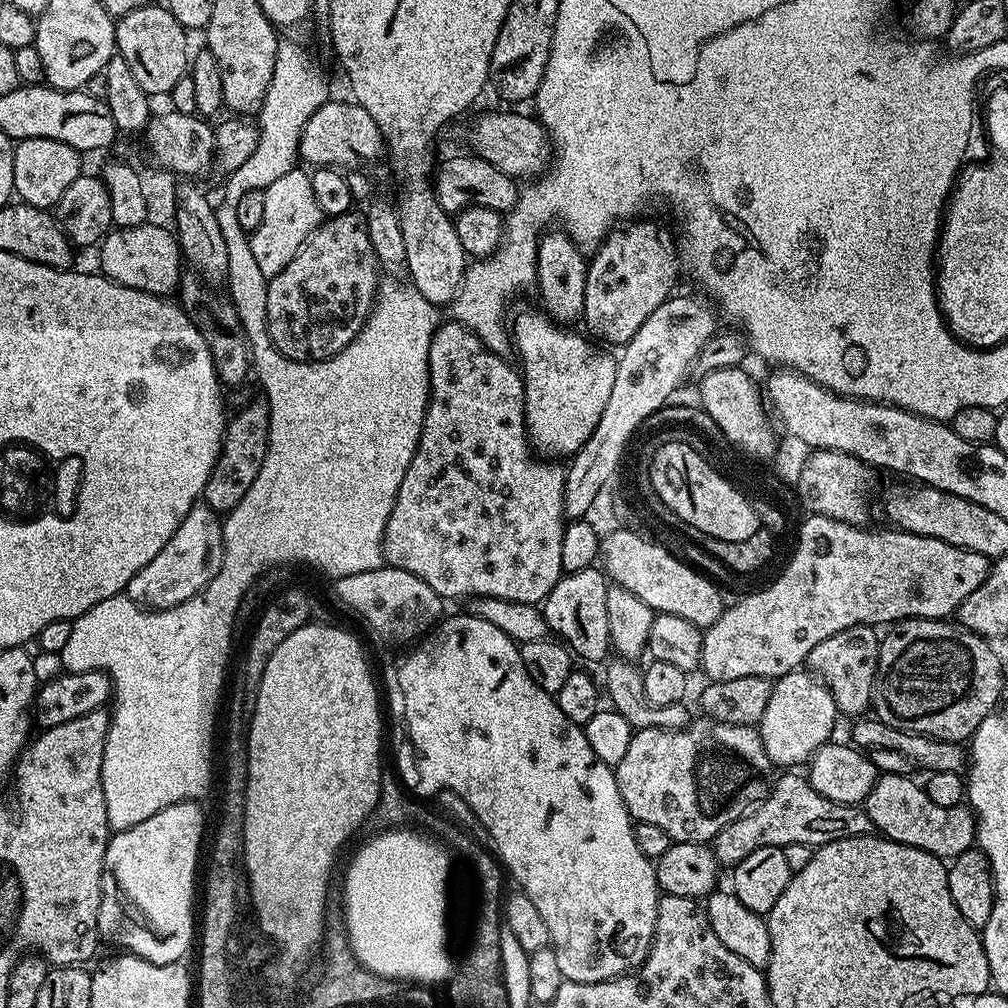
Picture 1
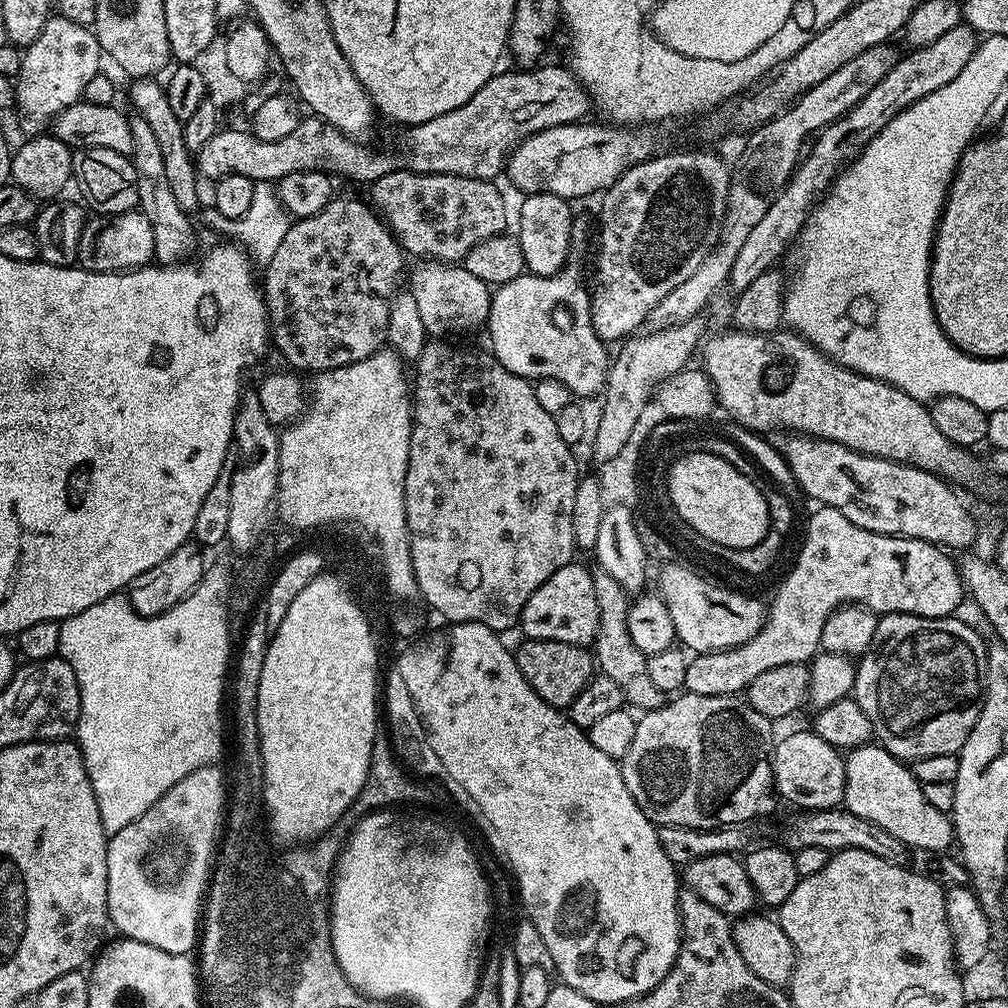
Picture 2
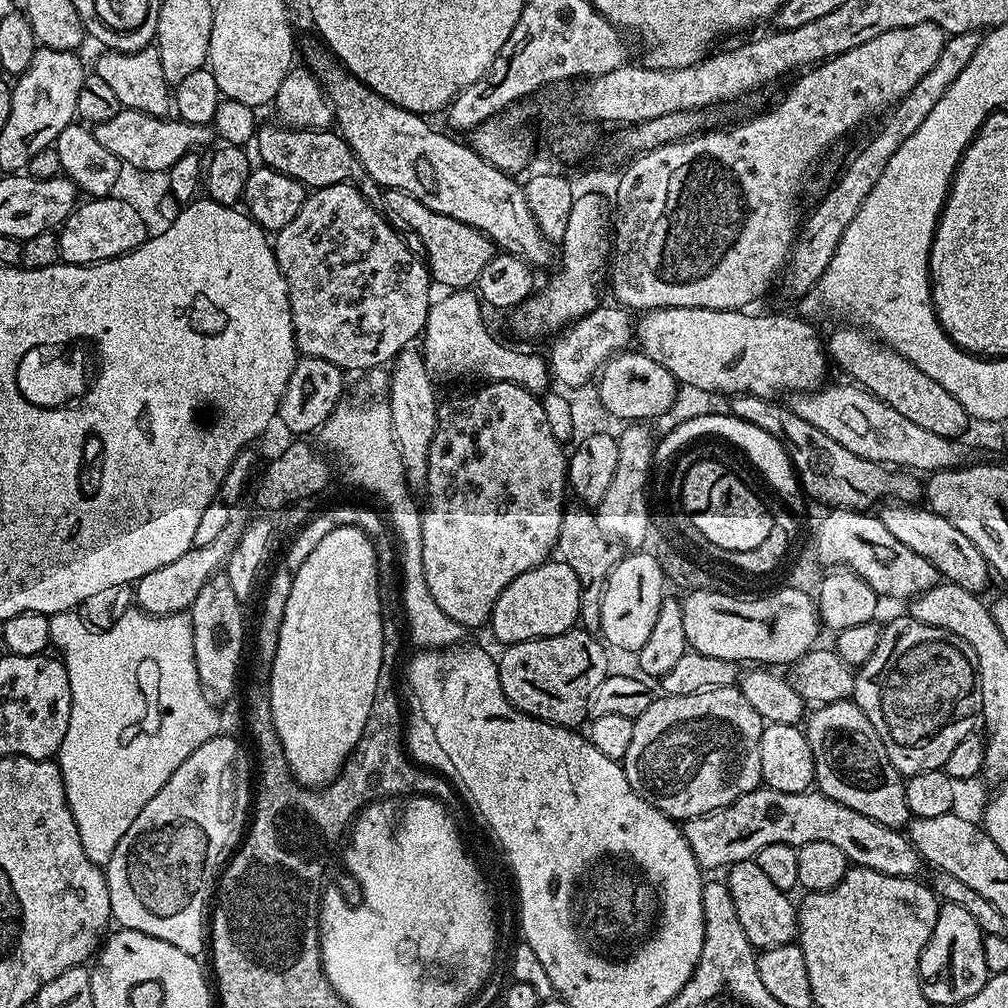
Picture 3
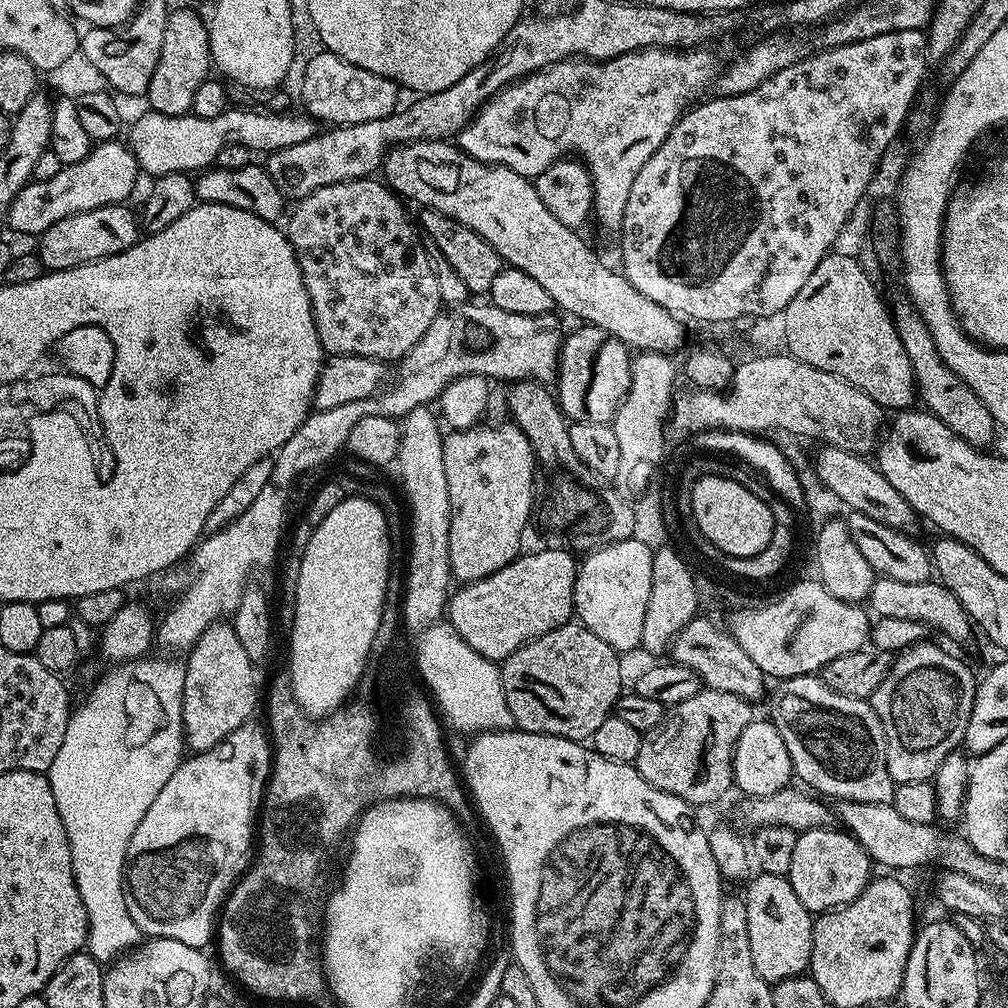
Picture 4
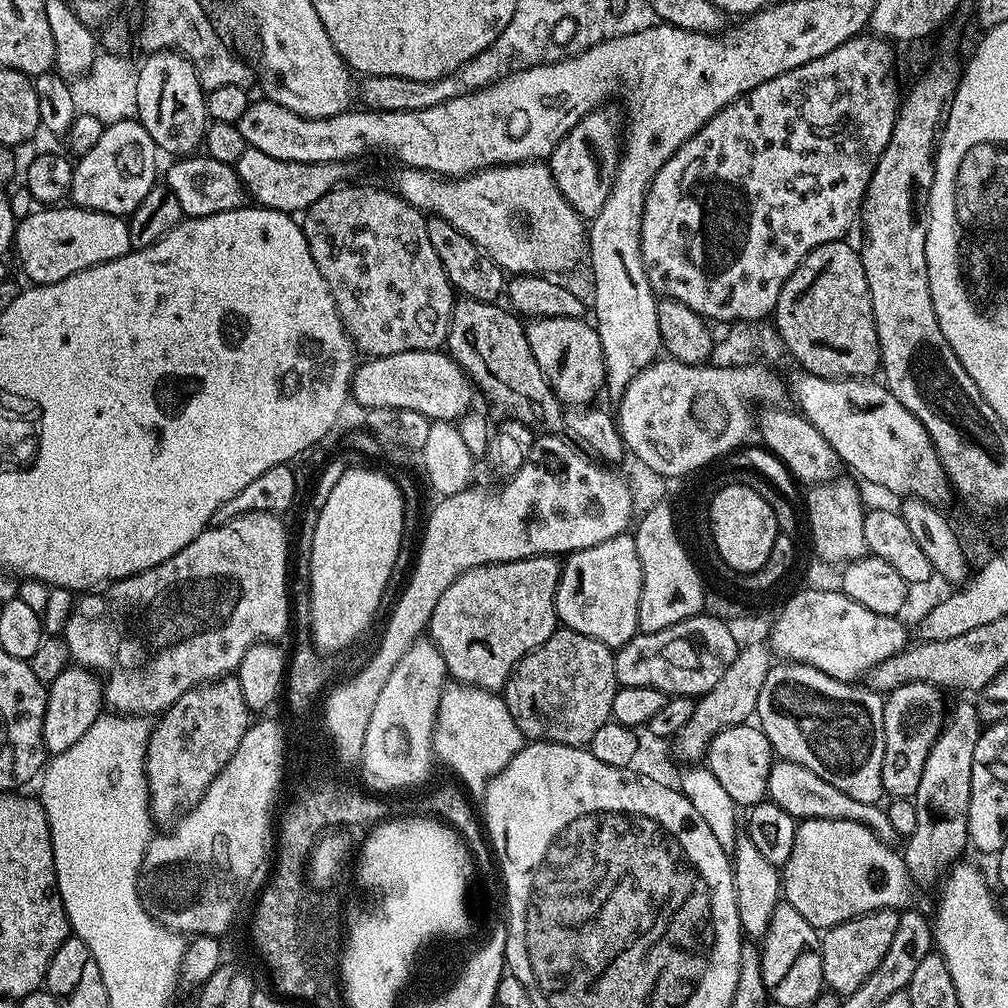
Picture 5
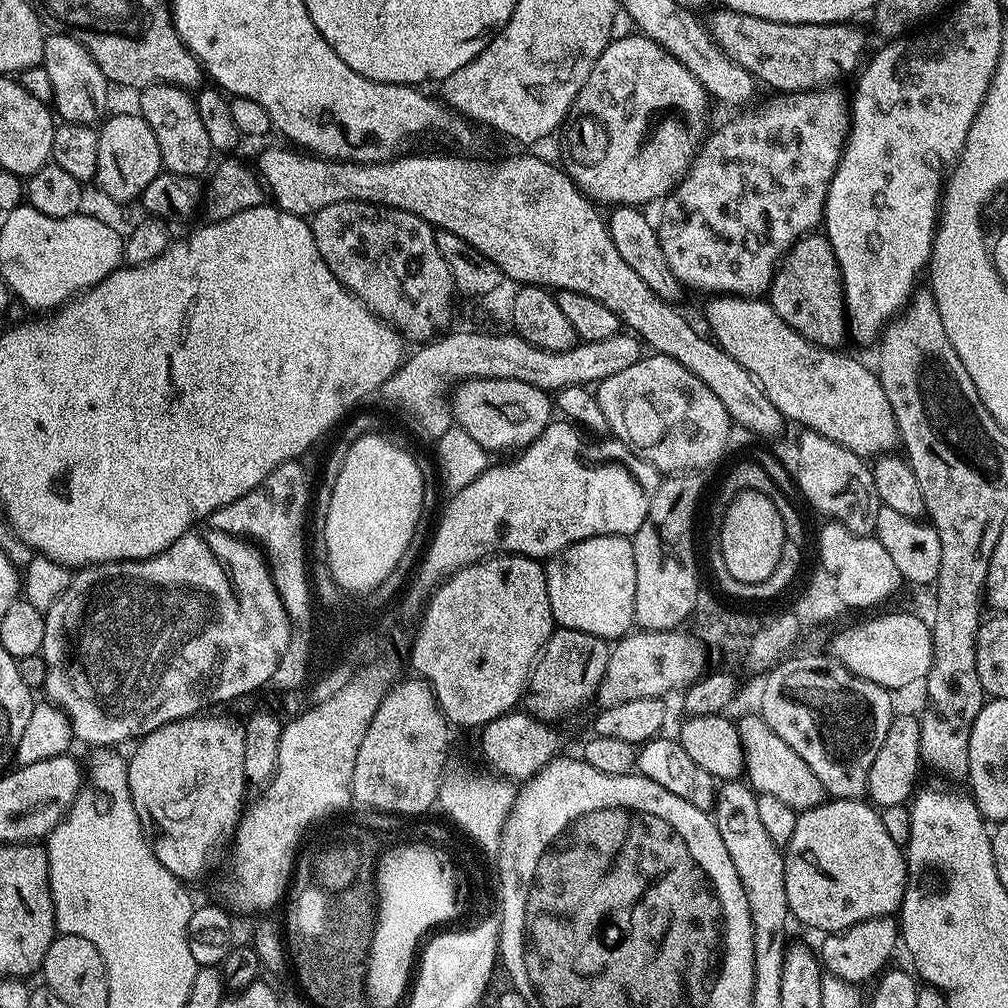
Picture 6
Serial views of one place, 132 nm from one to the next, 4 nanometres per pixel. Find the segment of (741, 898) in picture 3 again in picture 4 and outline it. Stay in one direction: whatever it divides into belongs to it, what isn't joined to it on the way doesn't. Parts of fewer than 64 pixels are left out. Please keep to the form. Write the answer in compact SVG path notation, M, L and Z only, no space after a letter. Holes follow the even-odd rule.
M760 872L747 881L748 892L743 893L746 902L746 926L750 933L750 954L754 957L754 970L770 986L795 976L803 976L812 962L813 913L798 902L794 886L787 876L775 876Z

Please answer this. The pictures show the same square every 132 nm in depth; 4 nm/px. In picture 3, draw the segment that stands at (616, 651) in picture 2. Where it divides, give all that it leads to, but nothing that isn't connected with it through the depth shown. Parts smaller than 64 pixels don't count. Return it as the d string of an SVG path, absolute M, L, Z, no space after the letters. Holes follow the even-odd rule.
M588 506L565 507L562 514L562 526L558 526L558 542L555 555L578 577L580 587L580 618L583 631L599 633L602 618L602 594L608 585L610 574L616 563L624 559L626 552L616 540L611 540L598 526L595 511Z

